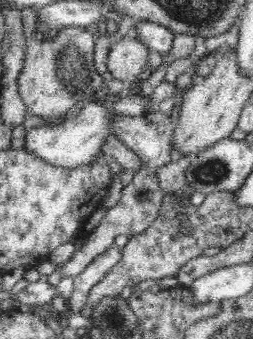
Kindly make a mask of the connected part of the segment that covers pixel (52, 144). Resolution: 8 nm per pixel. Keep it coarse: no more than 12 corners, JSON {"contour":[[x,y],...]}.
{"contour":[[87,101],[61,124],[26,130],[24,148],[63,168],[88,166],[113,108]]}

